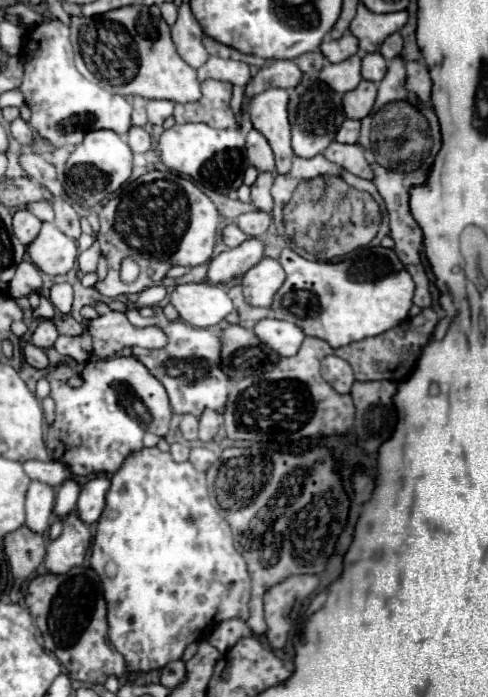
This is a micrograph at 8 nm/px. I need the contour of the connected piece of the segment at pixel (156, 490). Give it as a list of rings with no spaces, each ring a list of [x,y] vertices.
[[[142,448],[138,454],[134,454],[134,458],[126,458],[126,462],[122,464],[122,470],[118,470],[112,476],[112,492],[110,492],[106,508],[98,520],[90,564],[102,580],[104,600],[108,604],[108,640],[124,656],[126,668],[130,674],[160,670],[168,662],[178,660],[182,656],[182,650],[188,644],[202,640],[206,630],[210,630],[218,622],[224,622],[230,618],[240,618],[246,622],[250,618],[250,606],[248,606],[248,602],[250,602],[250,572],[248,572],[246,560],[234,548],[234,536],[232,536],[228,522],[218,514],[218,510],[208,500],[206,476],[202,472],[198,472],[190,462],[178,464],[172,460],[172,456],[168,452],[160,452],[158,448]]]

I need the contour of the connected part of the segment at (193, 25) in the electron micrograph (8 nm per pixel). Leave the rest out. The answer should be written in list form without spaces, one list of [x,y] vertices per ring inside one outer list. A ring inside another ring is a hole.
[[[182,4],[178,12],[178,20],[172,26],[172,40],[176,44],[180,58],[192,68],[200,68],[208,60],[208,54],[206,54],[206,48],[202,46],[200,36],[202,36],[202,28],[198,20],[194,18],[190,6]]]

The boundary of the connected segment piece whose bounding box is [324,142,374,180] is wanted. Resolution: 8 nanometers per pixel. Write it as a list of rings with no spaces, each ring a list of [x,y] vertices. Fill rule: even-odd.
[[[332,142],[324,150],[324,156],[330,162],[340,164],[342,168],[346,168],[348,172],[352,172],[352,174],[356,174],[360,178],[372,180],[372,176],[374,176],[370,164],[364,158],[364,150],[362,150],[360,144],[340,144],[340,142]]]

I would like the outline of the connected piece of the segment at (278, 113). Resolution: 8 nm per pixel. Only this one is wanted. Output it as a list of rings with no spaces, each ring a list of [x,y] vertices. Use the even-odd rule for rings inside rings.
[[[268,88],[256,94],[250,100],[250,120],[274,150],[276,174],[286,174],[294,158],[288,122],[288,92],[284,88]]]

